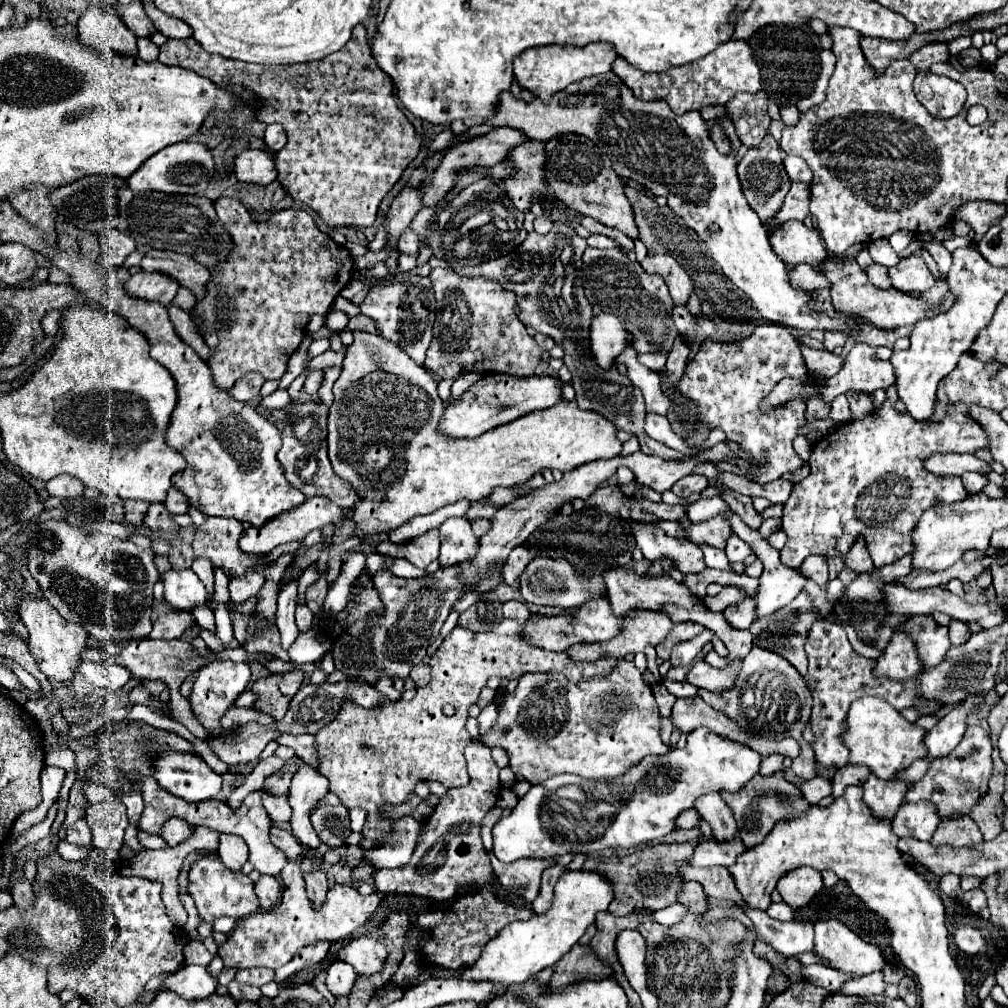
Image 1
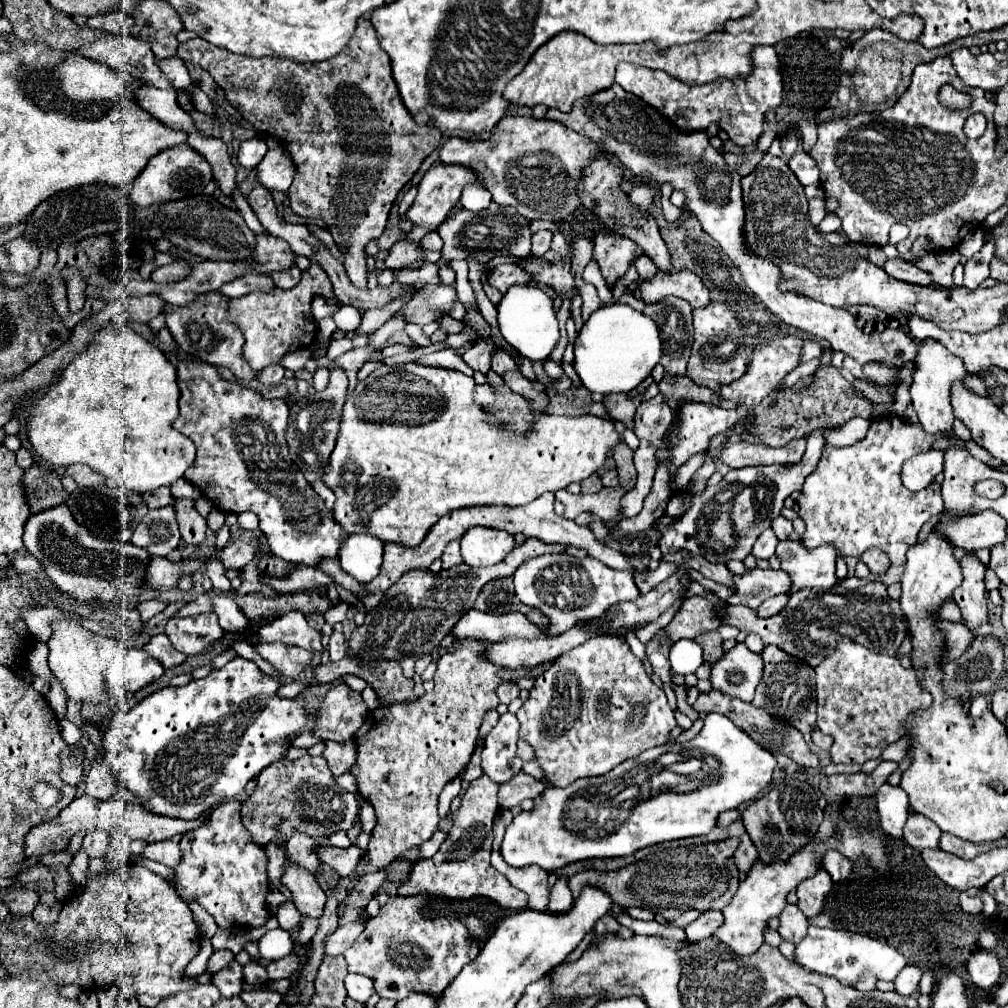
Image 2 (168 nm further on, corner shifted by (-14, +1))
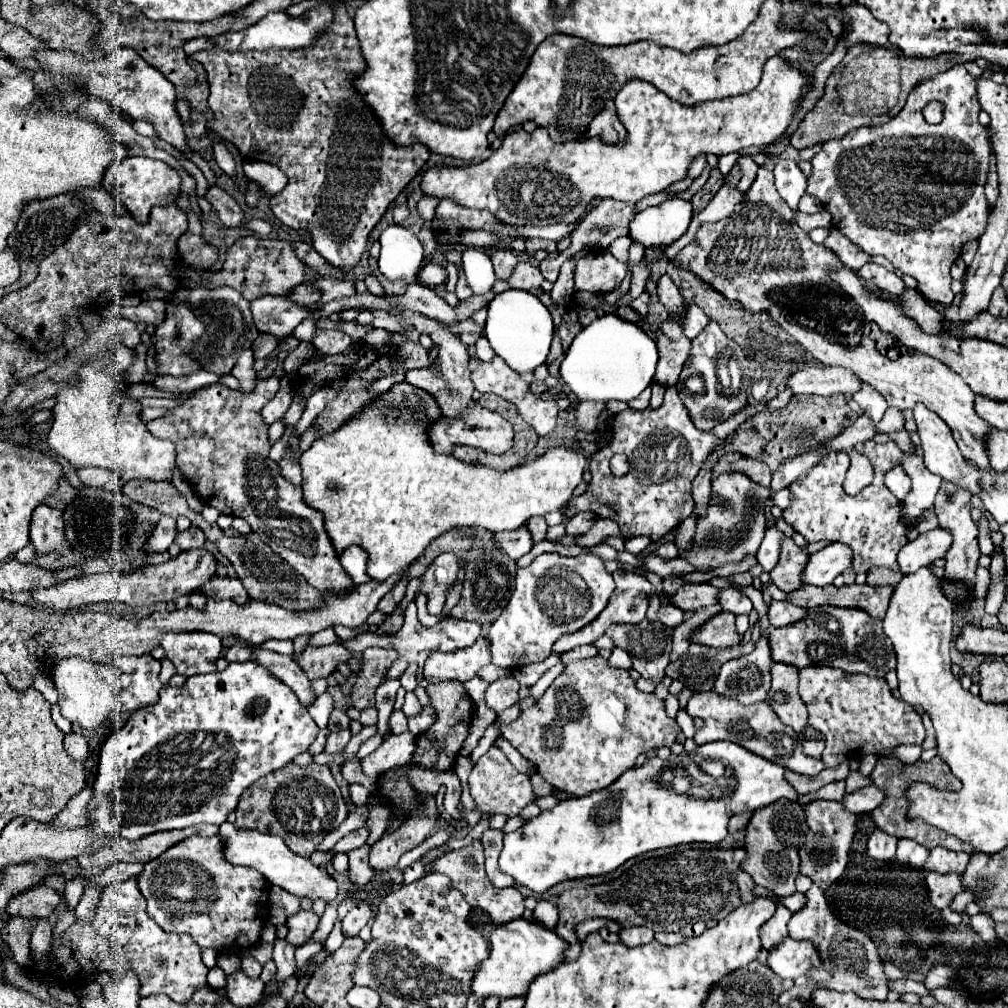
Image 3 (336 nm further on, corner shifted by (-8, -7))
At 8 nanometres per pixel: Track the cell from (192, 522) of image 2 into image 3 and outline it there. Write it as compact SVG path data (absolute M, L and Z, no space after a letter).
M190 526L188 530L178 532L176 538L174 538L174 542L182 550L192 550L192 548L202 548L204 542L206 542L206 536L204 536L204 532L198 526Z

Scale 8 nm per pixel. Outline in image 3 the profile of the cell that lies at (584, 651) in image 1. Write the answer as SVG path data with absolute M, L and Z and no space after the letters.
M602 656L574 660L568 664L532 708L524 710L518 720L502 726L502 736L536 766L536 772L552 784L556 792L564 792L568 796L586 796L592 790L610 786L624 770L636 764L636 758L642 752L672 746L678 732L680 726L676 720L666 716L664 700L656 698L656 694L638 690L636 680L630 678L628 670L610 666L610 662Z

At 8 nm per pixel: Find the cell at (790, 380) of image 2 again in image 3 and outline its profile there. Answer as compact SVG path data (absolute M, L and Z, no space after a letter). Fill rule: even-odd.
M674 386L666 388L664 404L658 410L624 410L616 416L614 422L614 438L608 448L598 450L590 458L592 482L586 492L578 498L570 498L570 514L576 512L594 512L600 518L612 518L618 522L620 530L626 536L648 534L652 540L660 540L666 532L678 526L684 518L688 518L694 510L692 498L692 480L700 472L706 454L722 442L722 438L730 436L746 418L754 416L754 412L766 410L766 405L750 404L746 410L726 418L712 430L698 430L686 410L684 402L678 396ZM614 454L626 454L630 462L630 470L624 476L614 476L610 472L610 458Z

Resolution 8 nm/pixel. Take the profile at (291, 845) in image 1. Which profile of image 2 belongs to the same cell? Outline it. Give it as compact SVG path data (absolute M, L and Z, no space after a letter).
M352 844L350 848L346 850L340 850L340 848L334 848L334 846L324 846L318 850L318 858L332 866L340 876L350 876L356 866L358 866L358 860L366 856L366 848L360 848L356 844Z

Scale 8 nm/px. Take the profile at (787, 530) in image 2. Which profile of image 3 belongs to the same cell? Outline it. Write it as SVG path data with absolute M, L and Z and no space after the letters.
M784 538L782 540L782 548L780 548L780 560L774 566L774 570L770 572L772 584L776 584L780 590L792 590L794 586L800 586L802 580L798 578L802 566L806 564L808 554L798 548L792 538Z

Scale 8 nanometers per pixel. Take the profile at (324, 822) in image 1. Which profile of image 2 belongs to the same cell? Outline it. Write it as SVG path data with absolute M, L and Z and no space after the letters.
M306 754L294 762L278 760L264 768L256 778L254 794L242 802L240 818L244 828L252 834L252 840L266 846L276 832L288 840L292 832L304 832L312 838L326 838L338 830L350 830L356 810L356 796L338 786L326 758Z

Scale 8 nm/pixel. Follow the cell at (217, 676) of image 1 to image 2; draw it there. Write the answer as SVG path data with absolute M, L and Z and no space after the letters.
M234 658L224 668L186 686L166 686L144 698L132 710L118 714L104 734L104 758L112 774L130 790L148 812L196 820L224 800L236 798L248 780L256 778L266 766L286 758L288 748L308 724L308 712L300 698L280 698L278 678L266 676L254 662Z

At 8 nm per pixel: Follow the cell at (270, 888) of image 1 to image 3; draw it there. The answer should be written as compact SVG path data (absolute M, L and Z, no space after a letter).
M276 938L274 940L274 962L276 962L278 974L270 982L270 986L282 982L288 976L294 976L294 972L296 972L296 966L294 966L294 950L296 950L296 946L290 944L286 938L282 938L282 940Z

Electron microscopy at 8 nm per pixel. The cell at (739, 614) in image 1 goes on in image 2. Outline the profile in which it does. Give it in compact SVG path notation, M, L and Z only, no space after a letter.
M778 594L778 596L772 596L772 598L768 598L768 600L756 610L756 614L758 614L760 618L770 618L770 616L778 614L780 610L784 610L784 606L788 604L788 598L790 598L790 594Z

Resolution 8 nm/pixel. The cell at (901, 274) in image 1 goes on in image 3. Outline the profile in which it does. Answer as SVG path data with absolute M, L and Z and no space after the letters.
M874 262L864 264L864 266L858 270L858 274L860 274L864 280L872 282L876 288L882 288L882 290L886 290L886 292L890 292L890 294L902 294L902 292L906 290L904 280L902 280L900 276L896 276L896 272L890 272L890 270L886 270L884 266L878 266L878 264L874 264Z

